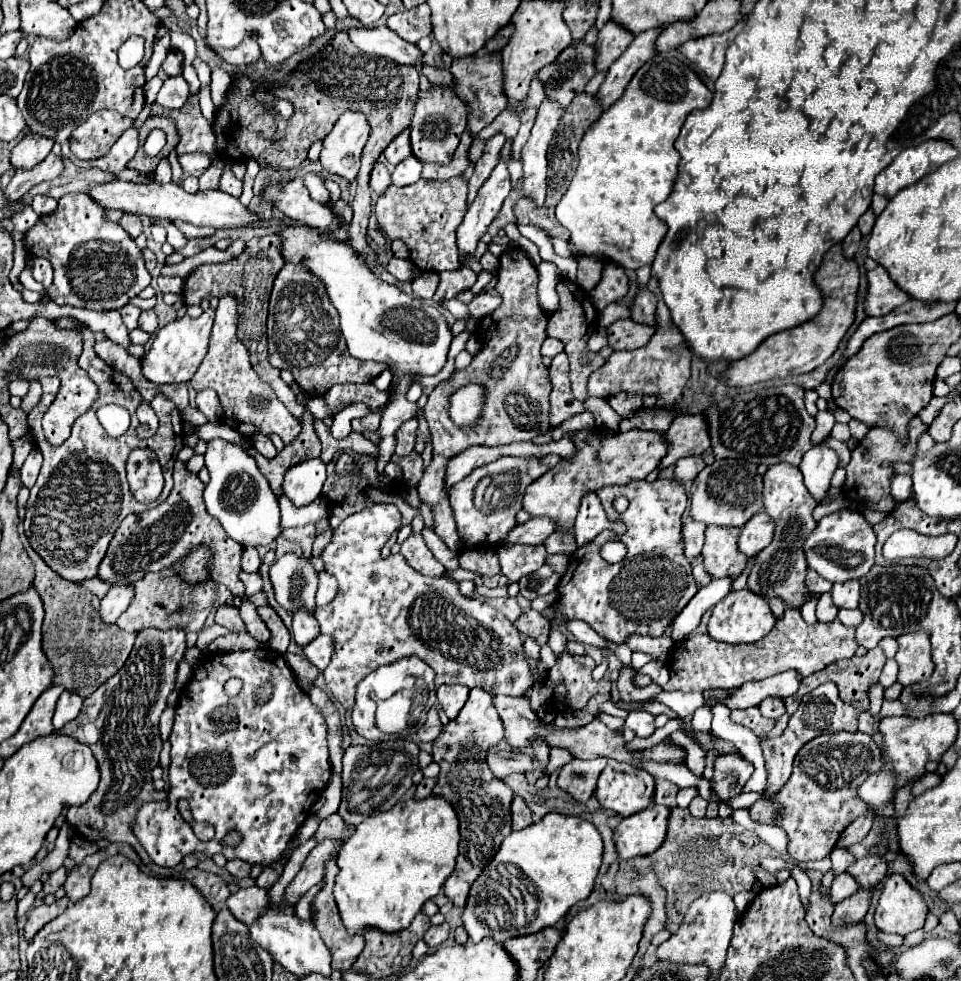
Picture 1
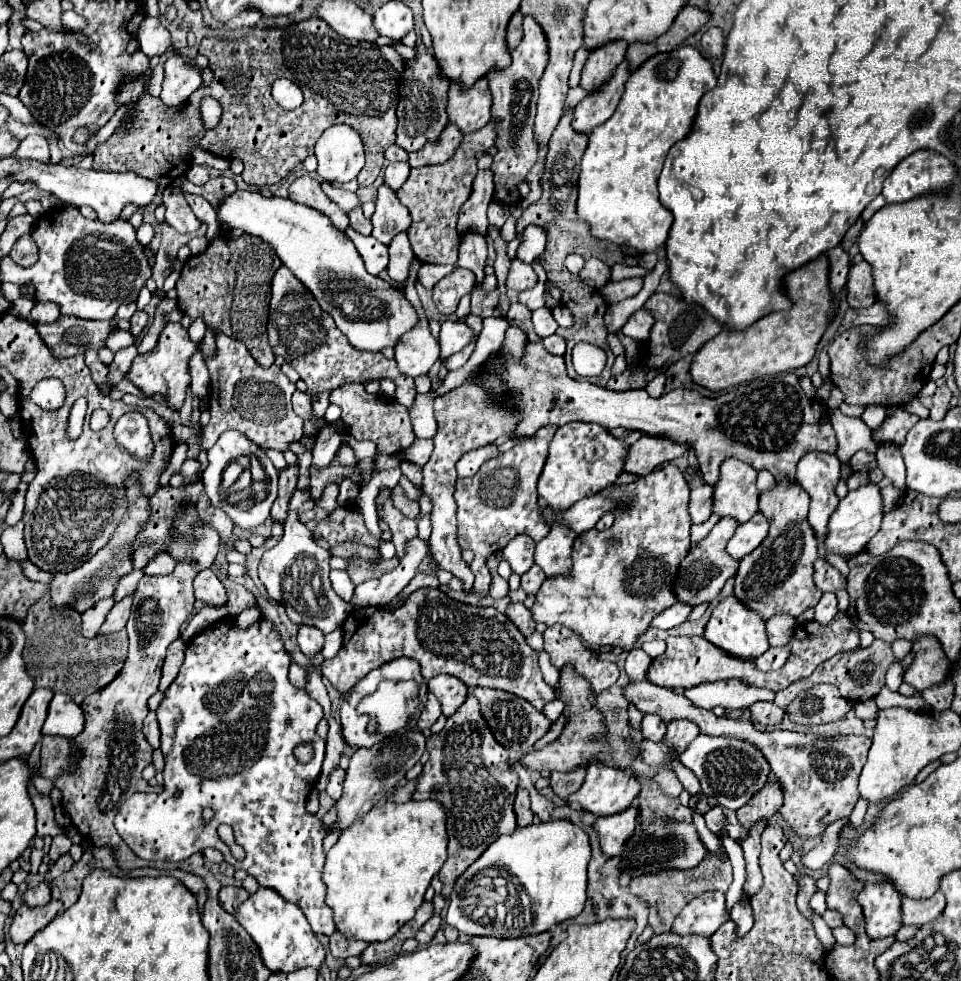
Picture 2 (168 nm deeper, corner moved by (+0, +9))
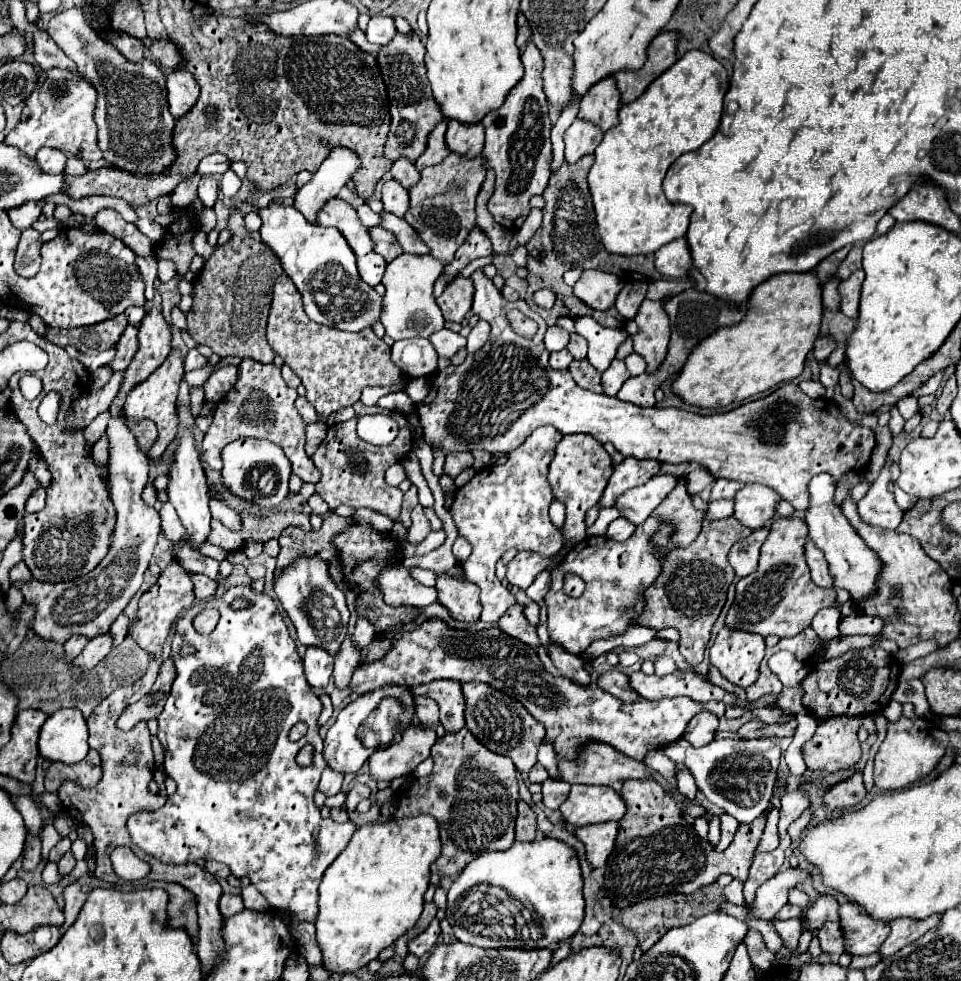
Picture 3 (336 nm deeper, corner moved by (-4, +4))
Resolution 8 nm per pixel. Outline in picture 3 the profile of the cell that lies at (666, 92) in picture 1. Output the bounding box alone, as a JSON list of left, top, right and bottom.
[588,51,728,255]

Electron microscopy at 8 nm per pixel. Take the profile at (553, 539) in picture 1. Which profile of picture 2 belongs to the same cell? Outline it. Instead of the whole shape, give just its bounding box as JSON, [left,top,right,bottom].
[456,426,556,596]

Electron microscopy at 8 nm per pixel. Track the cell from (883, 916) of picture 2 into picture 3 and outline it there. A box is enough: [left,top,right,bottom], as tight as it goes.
[838,897,890,955]

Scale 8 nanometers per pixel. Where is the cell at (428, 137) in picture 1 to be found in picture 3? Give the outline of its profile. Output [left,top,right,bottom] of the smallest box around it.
[376,33,444,161]

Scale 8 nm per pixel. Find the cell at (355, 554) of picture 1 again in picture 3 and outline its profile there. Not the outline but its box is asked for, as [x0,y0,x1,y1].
[350,619,722,761]

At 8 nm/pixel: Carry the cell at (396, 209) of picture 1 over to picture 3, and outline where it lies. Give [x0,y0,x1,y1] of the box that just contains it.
[406,153,486,263]

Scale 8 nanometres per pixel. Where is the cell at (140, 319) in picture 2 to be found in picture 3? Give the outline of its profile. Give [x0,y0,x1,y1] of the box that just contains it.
[108,325,138,373]

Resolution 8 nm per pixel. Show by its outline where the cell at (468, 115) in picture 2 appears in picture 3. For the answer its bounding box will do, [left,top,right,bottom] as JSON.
[446,121,484,157]

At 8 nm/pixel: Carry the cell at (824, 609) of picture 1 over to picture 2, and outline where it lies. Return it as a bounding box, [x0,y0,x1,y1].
[814,592,838,624]

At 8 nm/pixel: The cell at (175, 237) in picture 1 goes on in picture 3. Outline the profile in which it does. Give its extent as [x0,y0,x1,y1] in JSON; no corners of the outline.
[192,230,217,262]

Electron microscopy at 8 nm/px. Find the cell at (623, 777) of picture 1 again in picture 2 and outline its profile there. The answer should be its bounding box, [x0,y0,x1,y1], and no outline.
[568,762,640,816]

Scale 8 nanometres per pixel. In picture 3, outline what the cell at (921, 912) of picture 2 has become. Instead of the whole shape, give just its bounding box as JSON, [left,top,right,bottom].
[880,915,940,957]

